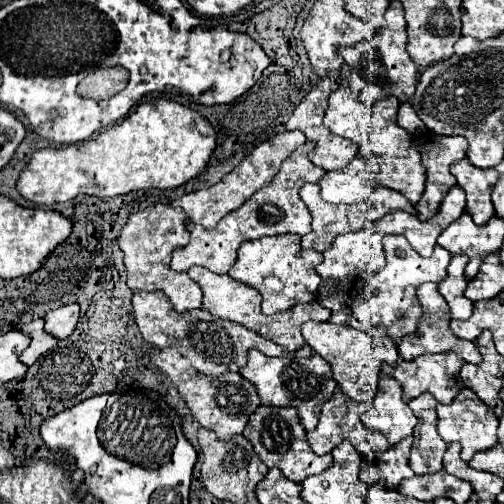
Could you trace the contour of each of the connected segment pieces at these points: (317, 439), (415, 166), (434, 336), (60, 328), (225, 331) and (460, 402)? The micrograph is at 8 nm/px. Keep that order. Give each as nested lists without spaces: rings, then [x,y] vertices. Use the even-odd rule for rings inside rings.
[[[340,390],[334,392],[334,396],[322,406],[316,430],[308,432],[308,442],[310,442],[312,450],[316,454],[326,454],[326,452],[332,452],[332,448],[338,446],[342,440],[350,440],[354,444],[354,448],[362,454],[370,454],[370,452],[376,452],[376,450],[382,452],[386,448],[390,448],[388,440],[380,432],[368,430],[368,426],[362,422],[362,416],[368,408],[370,408],[370,402],[354,402],[352,398],[344,396],[344,392],[340,392]]]
[[[344,64],[340,88],[328,100],[324,126],[334,134],[344,136],[352,144],[356,144],[358,152],[346,168],[326,172],[326,176],[318,182],[322,188],[322,198],[330,204],[358,204],[368,198],[368,188],[386,186],[402,192],[412,204],[416,204],[424,192],[426,170],[420,162],[414,138],[408,134],[408,130],[404,130],[396,122],[396,112],[400,102],[396,100],[396,96],[386,96],[378,100],[374,106],[366,106],[358,98],[358,92],[350,88],[348,76],[350,76],[350,66]]]
[[[428,282],[428,284],[422,284],[422,288],[418,288],[418,300],[422,304],[422,320],[416,328],[414,334],[410,336],[404,336],[400,342],[398,342],[398,352],[404,360],[414,360],[426,352],[458,352],[462,356],[464,362],[472,362],[472,364],[478,364],[482,360],[480,352],[478,352],[478,346],[476,342],[470,342],[470,340],[462,340],[458,336],[454,336],[450,332],[450,308],[446,308],[446,300],[442,300],[442,294],[438,292],[438,284],[434,282]]]
[[[66,304],[66,306],[46,312],[46,316],[44,316],[46,332],[52,332],[52,336],[56,336],[60,340],[68,338],[76,328],[78,310],[80,310],[78,304]]]
[[[134,292],[132,304],[134,304],[134,318],[136,318],[136,324],[138,324],[144,340],[156,348],[174,346],[174,348],[178,348],[178,352],[180,352],[180,344],[184,344],[184,340],[188,340],[190,346],[188,346],[188,350],[184,348],[182,354],[202,374],[220,376],[224,372],[238,372],[246,364],[246,352],[250,348],[258,348],[266,356],[286,356],[286,358],[302,358],[302,356],[312,354],[308,344],[304,344],[296,352],[290,352],[290,350],[258,336],[256,332],[242,328],[242,324],[232,322],[232,320],[222,320],[202,308],[184,312],[180,316],[180,312],[176,312],[172,308],[172,304],[166,300],[166,296],[162,292]]]
[[[462,392],[460,396],[454,398],[452,404],[438,404],[438,434],[442,436],[444,442],[458,442],[462,446],[462,460],[470,462],[470,458],[474,456],[474,452],[492,448],[498,442],[496,436],[496,428],[498,428],[498,416],[494,414],[494,410],[490,410],[490,406],[486,406],[478,396],[474,396],[474,392],[468,394]]]

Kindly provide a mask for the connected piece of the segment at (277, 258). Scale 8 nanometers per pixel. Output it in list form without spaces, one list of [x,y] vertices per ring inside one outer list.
[[[280,234],[244,242],[228,276],[256,288],[262,294],[262,312],[274,314],[292,308],[298,302],[310,302],[316,298],[316,290],[322,282],[322,278],[316,272],[316,266],[320,262],[322,254],[316,250],[304,250],[300,246],[298,234]]]

